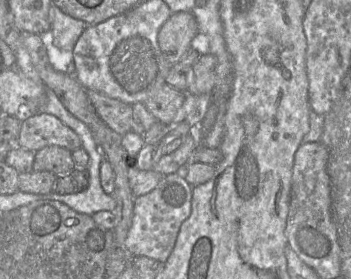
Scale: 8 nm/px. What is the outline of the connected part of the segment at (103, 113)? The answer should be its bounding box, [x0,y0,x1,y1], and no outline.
[86,90,132,135]

